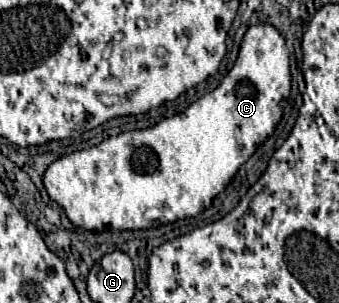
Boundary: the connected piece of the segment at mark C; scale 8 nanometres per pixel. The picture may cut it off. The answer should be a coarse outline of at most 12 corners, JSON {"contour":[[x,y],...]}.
{"contour":[[251,26],[213,92],[55,160],[71,224],[193,218],[273,134],[289,50]]}

